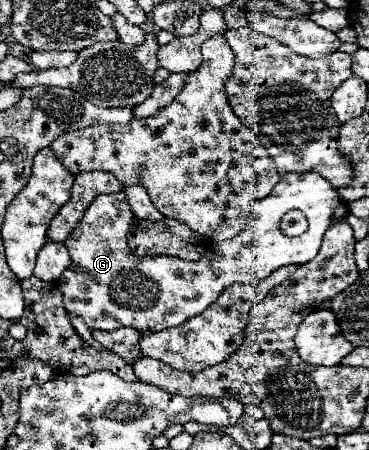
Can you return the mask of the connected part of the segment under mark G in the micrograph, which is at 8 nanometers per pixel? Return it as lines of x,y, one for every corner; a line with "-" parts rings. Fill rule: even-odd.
285,173
273,191
255,201
251,217
241,235
219,243
219,255
207,253
199,261
183,261
177,257
137,257
129,253
127,231
133,219
125,193
99,195
85,211
79,225
65,241
71,263
81,267
65,269
59,279
63,305
67,313
77,313
91,329
115,331
119,327
135,327
161,331
185,323
189,317
205,311
221,291
233,283
249,283
267,279
283,265
301,265
311,261
319,249
325,229
331,225
333,213
341,205
335,189
317,173
-
299,209
309,221
309,229
299,237
287,237
279,229
283,213

